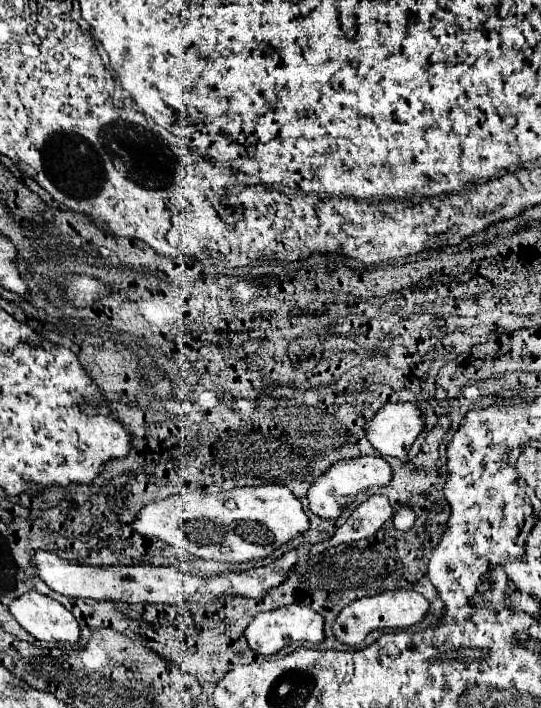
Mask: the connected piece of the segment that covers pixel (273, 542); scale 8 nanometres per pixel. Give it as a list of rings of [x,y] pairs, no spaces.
[[[280,484],[242,486],[228,492],[206,494],[200,490],[172,494],[146,504],[132,522],[142,536],[156,536],[172,546],[184,546],[188,554],[220,562],[246,562],[272,554],[284,542],[308,528],[308,518],[298,498]]]

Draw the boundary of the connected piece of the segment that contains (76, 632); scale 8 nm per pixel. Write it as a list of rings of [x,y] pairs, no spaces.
[[[36,590],[18,596],[8,608],[18,624],[36,640],[76,642],[80,638],[80,628],[72,612],[54,598],[38,594]]]

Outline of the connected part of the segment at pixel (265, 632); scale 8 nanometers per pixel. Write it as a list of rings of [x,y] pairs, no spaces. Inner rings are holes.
[[[292,604],[292,606],[282,606],[276,610],[270,610],[270,612],[256,614],[254,620],[248,624],[248,628],[244,630],[244,636],[256,654],[268,656],[268,654],[276,654],[278,650],[282,650],[284,646],[288,646],[292,642],[310,642],[310,644],[322,642],[324,640],[322,626],[324,626],[324,618],[320,614],[312,612],[306,606]]]

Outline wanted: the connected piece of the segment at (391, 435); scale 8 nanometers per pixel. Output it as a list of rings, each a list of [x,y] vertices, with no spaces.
[[[386,404],[382,406],[372,420],[366,422],[368,442],[386,458],[394,456],[404,460],[418,432],[424,428],[424,420],[414,404]]]

